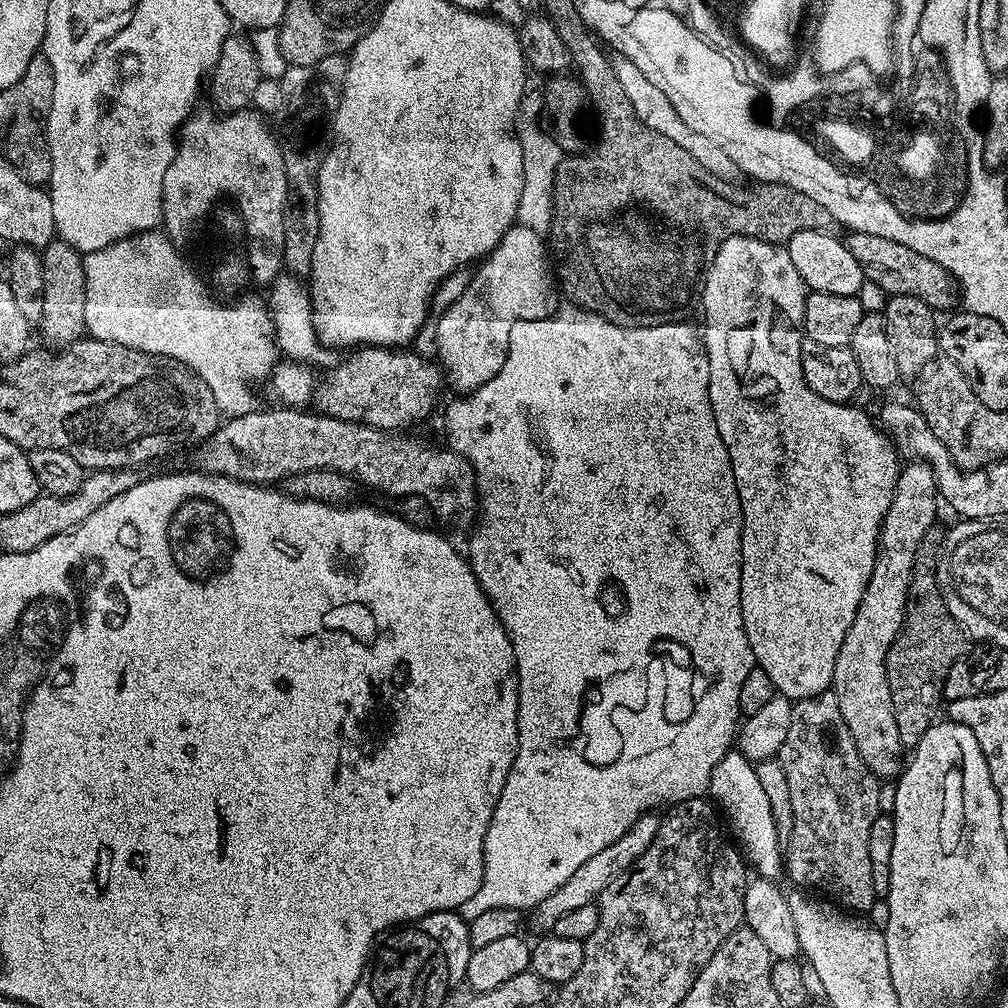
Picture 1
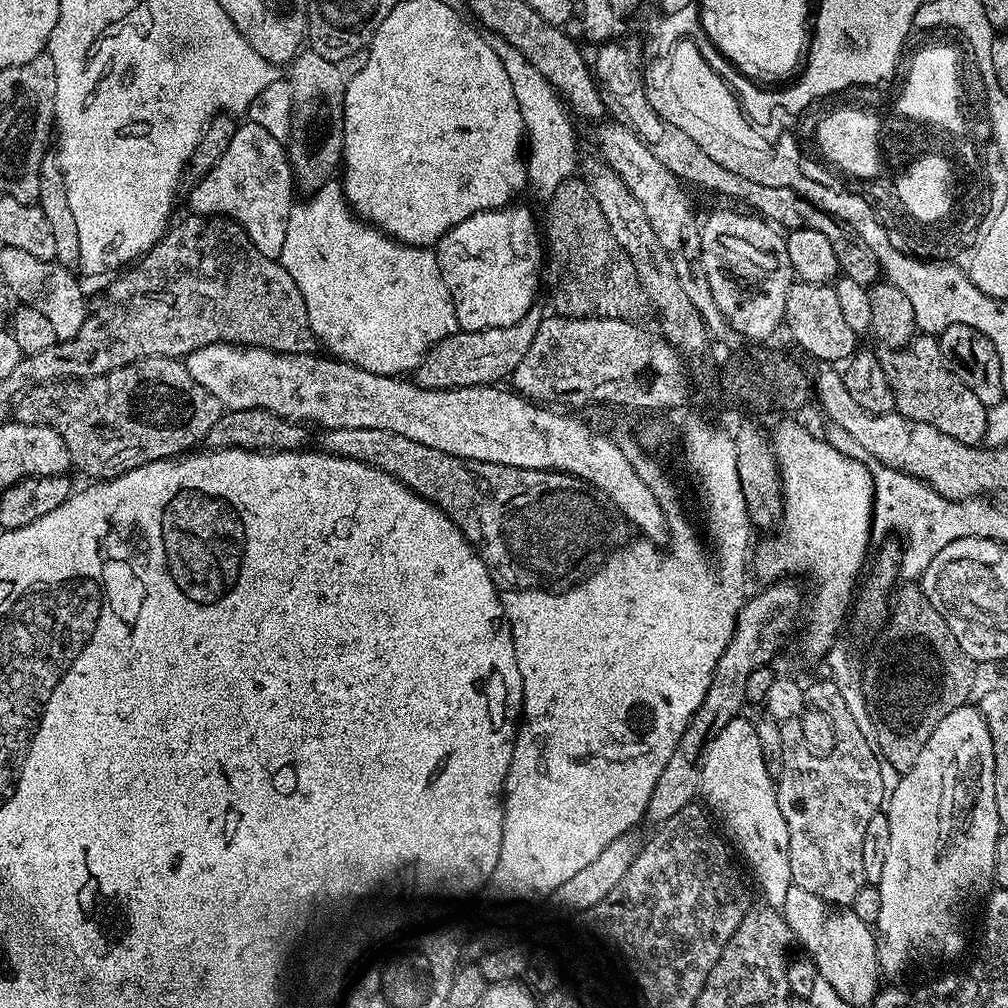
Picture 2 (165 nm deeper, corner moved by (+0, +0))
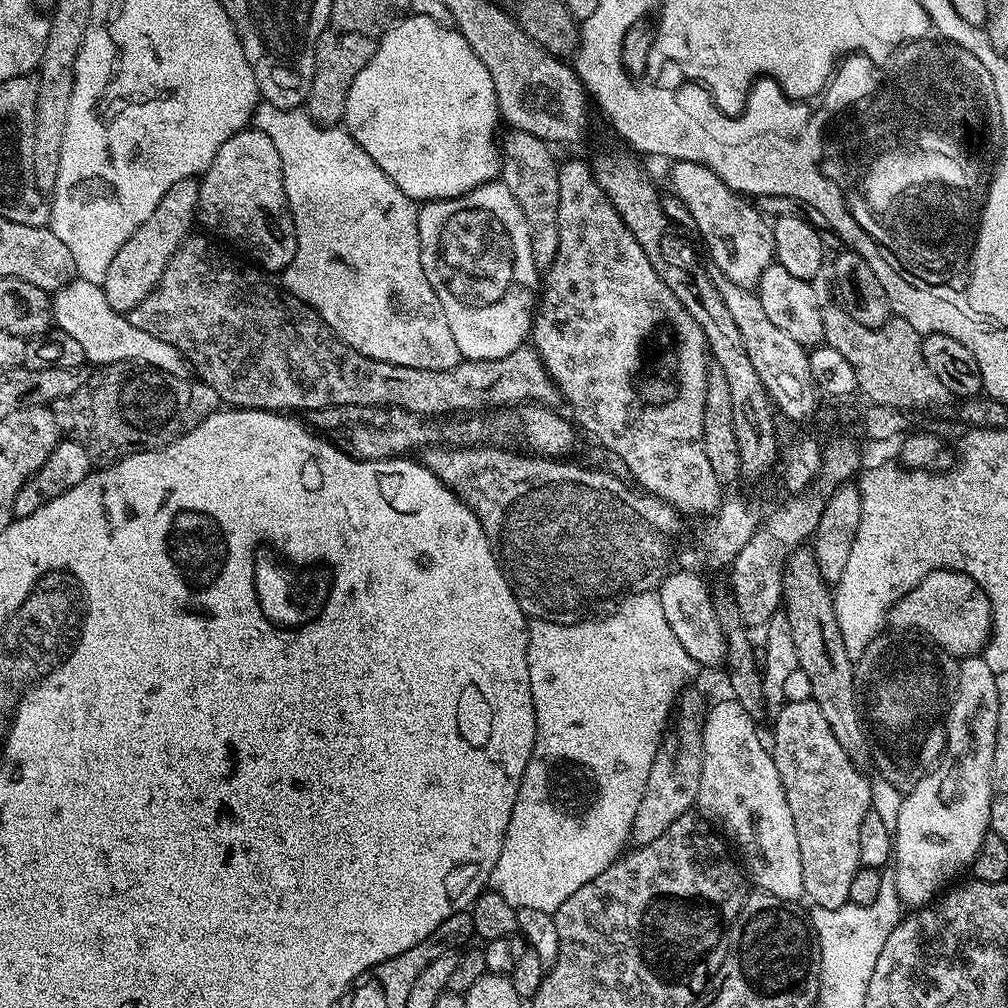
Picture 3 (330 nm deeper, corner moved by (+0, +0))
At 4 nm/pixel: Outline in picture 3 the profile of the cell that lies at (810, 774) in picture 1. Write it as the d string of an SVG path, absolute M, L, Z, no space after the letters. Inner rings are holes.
M813 700L806 702L787 702L779 712L775 713L776 733L770 740L770 751L776 762L778 778L782 778L782 786L786 794L786 802L790 806L790 818L794 818L794 830L798 834L798 854L802 854L802 886L804 896L812 899L817 908L840 908L848 903L850 882L859 870L858 833L862 826L862 818L872 811L873 785L868 785L865 773L857 768L848 757L846 750L838 746L838 738L834 738L834 730L822 718L822 710Z

